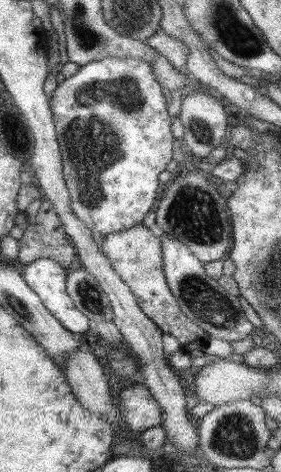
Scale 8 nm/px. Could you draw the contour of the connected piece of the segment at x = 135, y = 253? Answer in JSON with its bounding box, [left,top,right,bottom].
[100,223,207,355]

